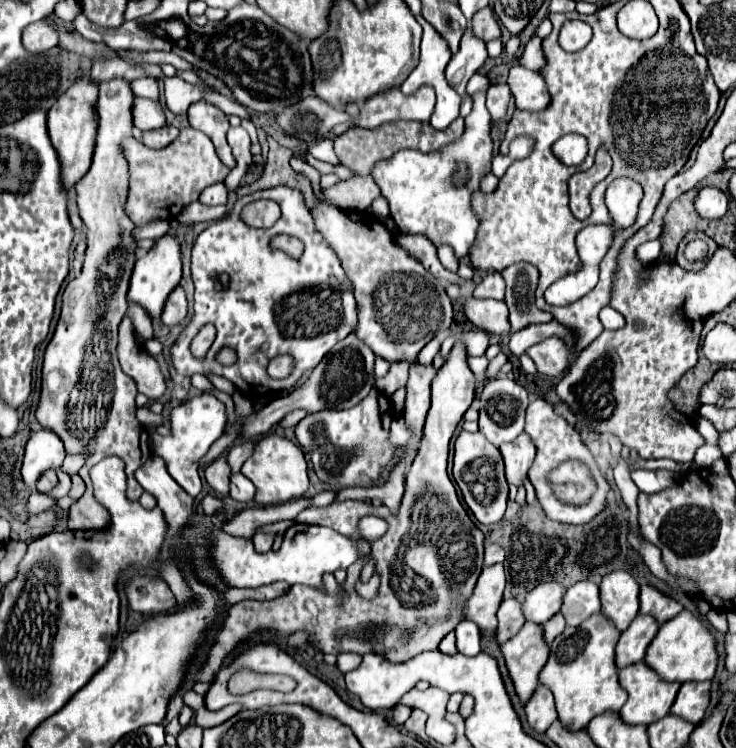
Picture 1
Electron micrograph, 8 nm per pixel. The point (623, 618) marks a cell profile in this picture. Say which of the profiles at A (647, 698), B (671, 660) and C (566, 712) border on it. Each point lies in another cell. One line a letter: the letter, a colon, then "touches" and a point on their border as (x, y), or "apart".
A: apart
B: apart
C: touches (611, 621)

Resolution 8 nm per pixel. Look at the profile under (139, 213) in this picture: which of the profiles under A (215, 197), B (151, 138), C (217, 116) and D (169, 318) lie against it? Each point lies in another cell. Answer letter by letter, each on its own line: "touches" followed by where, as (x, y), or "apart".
A: touches (208, 186)
B: touches (159, 148)
C: touches (213, 145)
D: apart

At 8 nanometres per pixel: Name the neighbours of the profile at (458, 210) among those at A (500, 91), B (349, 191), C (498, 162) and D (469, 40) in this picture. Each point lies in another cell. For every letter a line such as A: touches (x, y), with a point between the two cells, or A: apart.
A: touches (488, 110)
B: touches (376, 183)
C: touches (490, 163)
D: touches (471, 107)

